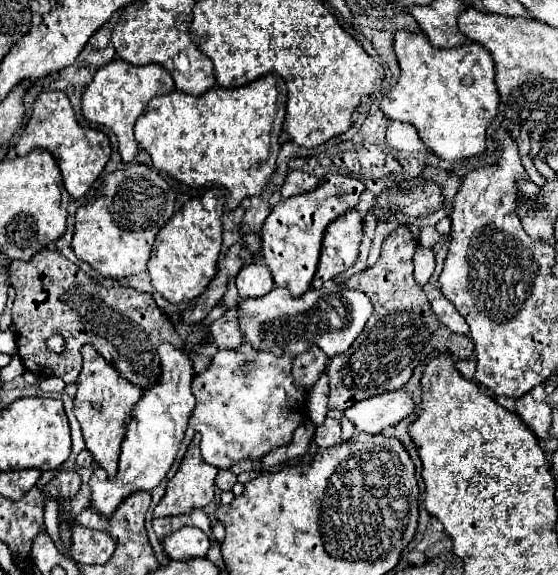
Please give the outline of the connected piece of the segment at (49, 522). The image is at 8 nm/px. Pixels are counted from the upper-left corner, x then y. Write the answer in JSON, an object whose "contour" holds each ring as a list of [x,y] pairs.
{"contour":[[[47,498],[44,508],[44,524],[47,533],[53,540],[56,548],[62,553],[65,549],[64,544],[60,538],[58,519],[58,502],[54,498]]]}

